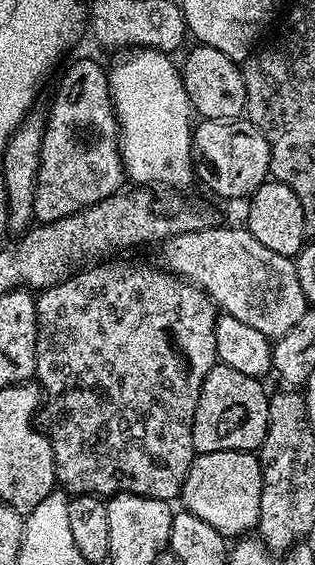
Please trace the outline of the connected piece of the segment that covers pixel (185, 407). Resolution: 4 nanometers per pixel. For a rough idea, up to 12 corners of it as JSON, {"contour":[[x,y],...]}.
{"contour":[[162,268],[35,297],[68,494],[174,502],[217,306]]}

